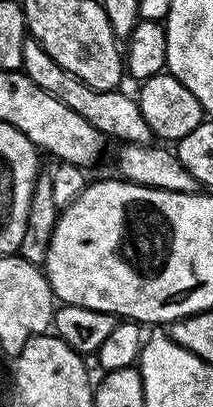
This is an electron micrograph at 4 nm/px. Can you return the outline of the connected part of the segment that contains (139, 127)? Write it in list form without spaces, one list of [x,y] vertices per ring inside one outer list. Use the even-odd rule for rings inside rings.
[[[31,39],[25,40],[22,47],[20,69],[30,79],[34,79],[34,83],[38,83],[38,87],[42,87],[42,91],[46,91],[46,95],[54,95],[54,99],[62,99],[62,103],[66,103],[66,107],[70,107],[70,111],[78,111],[78,115],[82,115],[82,119],[86,119],[86,123],[90,123],[90,127],[94,127],[99,133],[103,133],[109,138],[117,137],[117,142],[120,143],[153,144],[152,132],[146,123],[146,118],[142,115],[139,100],[133,94],[131,97],[130,94],[124,93],[125,91],[120,89],[98,91],[94,87],[82,83],[82,79],[78,79],[73,73],[66,71],[66,67],[62,67],[37,41]]]

